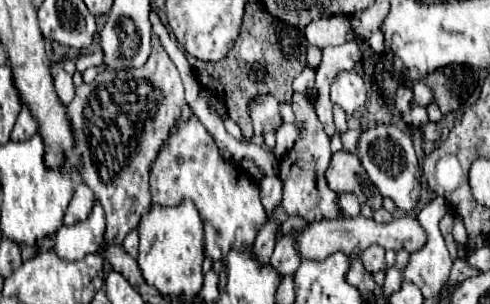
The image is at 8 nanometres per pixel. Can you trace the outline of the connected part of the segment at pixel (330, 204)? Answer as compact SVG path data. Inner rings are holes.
M302 93L292 95L292 109L296 115L296 127L298 127L298 139L294 147L280 159L278 165L278 177L284 185L284 201L282 207L288 215L320 215L320 217L340 217L340 201L338 193L332 191L326 183L326 169L330 163L330 137L326 135L310 97Z

